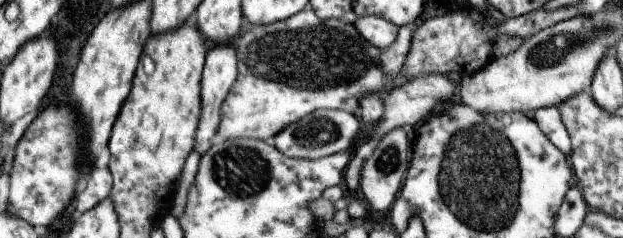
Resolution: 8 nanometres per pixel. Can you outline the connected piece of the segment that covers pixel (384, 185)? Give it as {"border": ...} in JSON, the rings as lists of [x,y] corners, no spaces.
{"border":[[[397,128],[387,132],[376,145],[376,148],[370,153],[370,156],[364,160],[361,171],[359,172],[360,192],[372,212],[388,212],[394,199],[397,197],[400,187],[405,180],[406,169],[411,162],[412,148],[410,140],[404,134],[405,129]]]}

